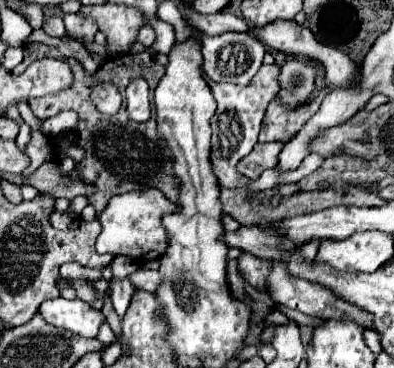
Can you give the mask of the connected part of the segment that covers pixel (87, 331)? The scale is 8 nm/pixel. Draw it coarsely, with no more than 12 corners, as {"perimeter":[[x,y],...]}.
{"perimeter":[[45,300],[49,324],[95,338],[103,314],[83,300]]}

